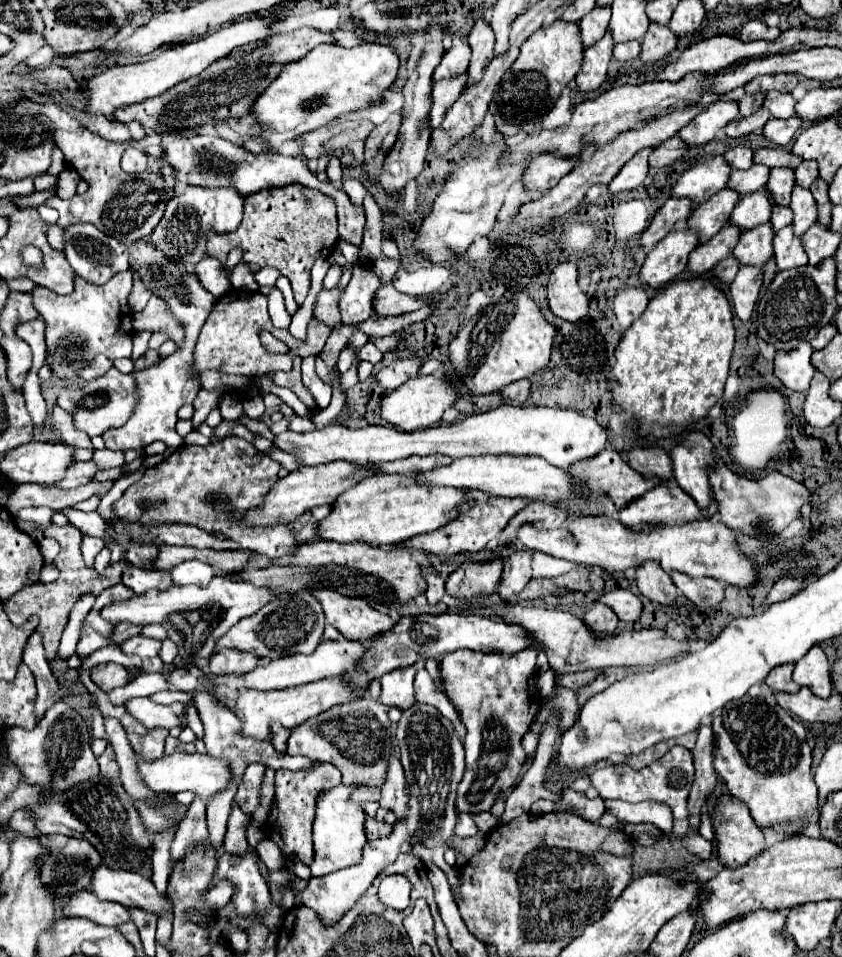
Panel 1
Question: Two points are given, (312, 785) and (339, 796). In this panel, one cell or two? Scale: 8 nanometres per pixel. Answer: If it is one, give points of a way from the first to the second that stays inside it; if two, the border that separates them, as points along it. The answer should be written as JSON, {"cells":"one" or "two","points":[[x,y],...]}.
{"cells":"two","points":[[309,866],[312,864],[314,856],[313,820],[315,819],[316,797],[321,792],[332,790],[334,787],[337,787],[341,784]]}

